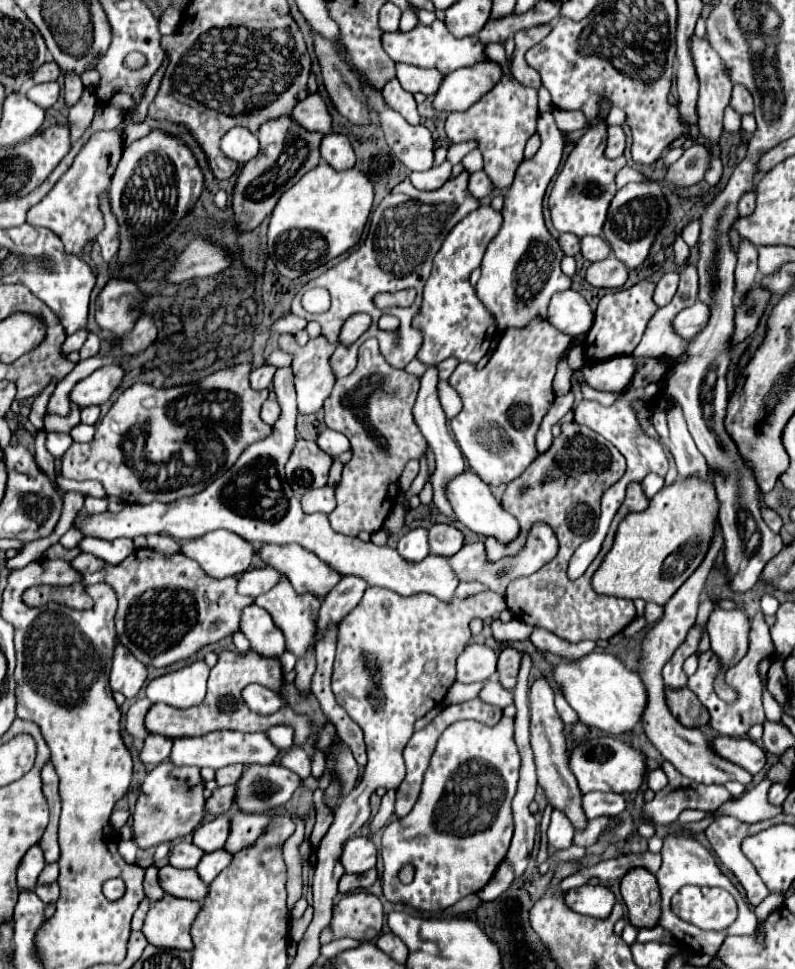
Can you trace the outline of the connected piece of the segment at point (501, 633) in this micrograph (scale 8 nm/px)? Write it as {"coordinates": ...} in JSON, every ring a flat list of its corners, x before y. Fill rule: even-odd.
{"coordinates":[[498,617,492,621,492,637,494,641,502,643,502,645,508,645,508,643,514,643,514,641,524,641,528,639,532,627,518,621,518,619,512,619,510,623,502,623]]}

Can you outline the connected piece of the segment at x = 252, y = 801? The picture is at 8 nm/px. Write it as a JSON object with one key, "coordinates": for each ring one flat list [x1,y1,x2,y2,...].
{"coordinates":[[250,765,238,781,234,805,246,813,264,813,282,807,296,787,300,777,282,765]]}

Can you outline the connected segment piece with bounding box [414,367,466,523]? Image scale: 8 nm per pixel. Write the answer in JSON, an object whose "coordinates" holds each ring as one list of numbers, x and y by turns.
{"coordinates":[[428,367,428,371,424,373,422,381,420,381,420,393,418,393,418,399,414,403,414,421,418,425,418,429,422,431,428,447,434,451,434,459,436,459,436,469,432,473,432,489,434,489,434,507,440,515,448,517,452,523,456,523,456,515,448,503,448,497,446,497,446,487,450,483,450,479,454,479,458,473,464,471,464,455,458,447,458,443,454,441,450,429,448,429,448,419,446,419,446,413,442,411,440,407,440,401,438,401,438,395,436,395,436,385,438,385,438,371,436,367]]}

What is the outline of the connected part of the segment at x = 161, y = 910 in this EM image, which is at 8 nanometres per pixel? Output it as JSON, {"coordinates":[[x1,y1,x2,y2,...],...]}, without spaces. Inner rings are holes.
{"coordinates":[[164,895,156,903,152,903,142,933,154,947,166,949,192,949,190,923,196,919,200,911,198,901,178,899,172,895]]}

